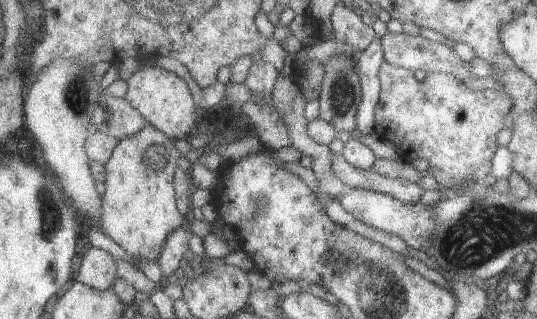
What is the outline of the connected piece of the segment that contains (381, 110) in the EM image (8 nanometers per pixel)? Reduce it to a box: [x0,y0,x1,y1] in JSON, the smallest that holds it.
[374,63,513,199]

